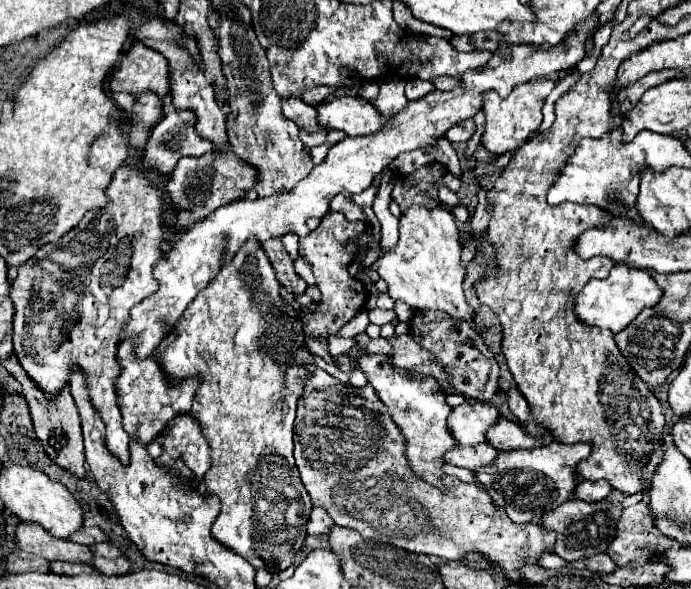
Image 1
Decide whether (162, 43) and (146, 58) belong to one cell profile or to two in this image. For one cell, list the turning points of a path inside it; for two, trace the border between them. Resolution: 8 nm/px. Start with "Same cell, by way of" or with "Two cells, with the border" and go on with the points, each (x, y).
Two cells, with the border (135, 40), (139, 40), (147, 47), (154, 49), (169, 62), (171, 78), (170, 95)

